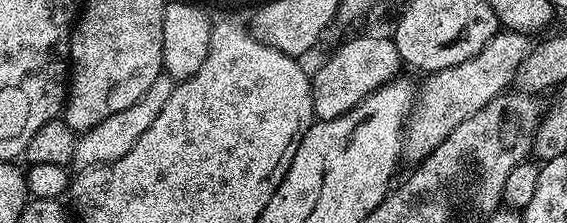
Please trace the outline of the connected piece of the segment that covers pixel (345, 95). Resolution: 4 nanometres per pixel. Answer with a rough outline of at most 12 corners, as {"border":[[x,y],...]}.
{"border":[[357,35],[312,72],[313,113],[334,119],[398,78],[392,38]]}

